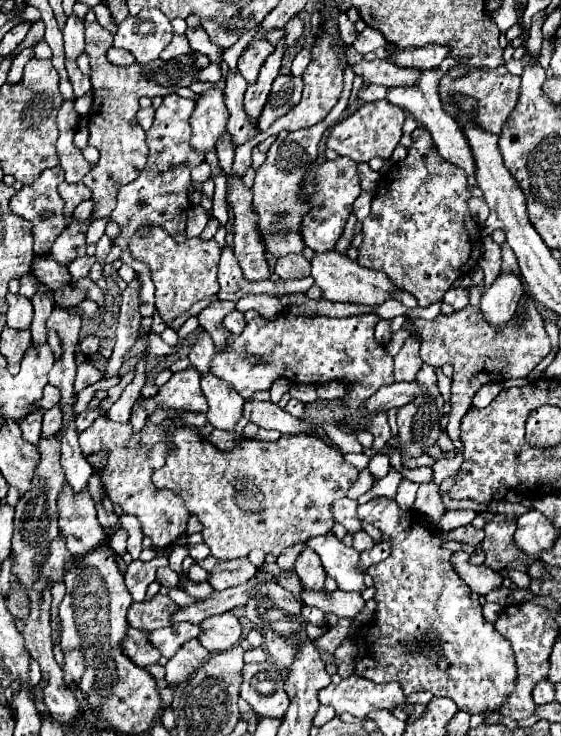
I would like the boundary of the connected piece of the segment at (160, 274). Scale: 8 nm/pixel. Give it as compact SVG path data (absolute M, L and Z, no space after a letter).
M145 226L143 230L137 230L137 234L129 240L129 248L135 258L147 262L151 268L157 288L155 306L163 322L173 322L175 318L187 314L195 302L215 296L219 290L217 264L221 248L215 240L187 238L185 242L175 242L163 228Z

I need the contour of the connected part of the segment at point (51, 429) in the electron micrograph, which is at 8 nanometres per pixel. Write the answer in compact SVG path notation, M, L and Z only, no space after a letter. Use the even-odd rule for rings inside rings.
M53 406L49 410L45 410L45 416L43 416L43 428L41 428L41 436L43 438L51 438L59 432L63 424L63 414L61 414L61 408L59 406Z

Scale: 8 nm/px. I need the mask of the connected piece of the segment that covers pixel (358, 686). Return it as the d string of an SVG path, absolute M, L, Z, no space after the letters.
M353 672L349 678L343 678L337 686L329 684L319 690L319 702L333 706L337 714L349 712L357 718L363 718L371 710L381 708L401 708L407 714L413 712L413 704L407 702L407 696L399 682L377 684L359 676L357 672Z

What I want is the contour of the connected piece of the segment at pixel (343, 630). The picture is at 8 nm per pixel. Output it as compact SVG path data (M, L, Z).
M340 618L335 627L330 628L325 635L314 641L316 648L319 651L333 653L337 646L349 636L351 624L352 619Z

